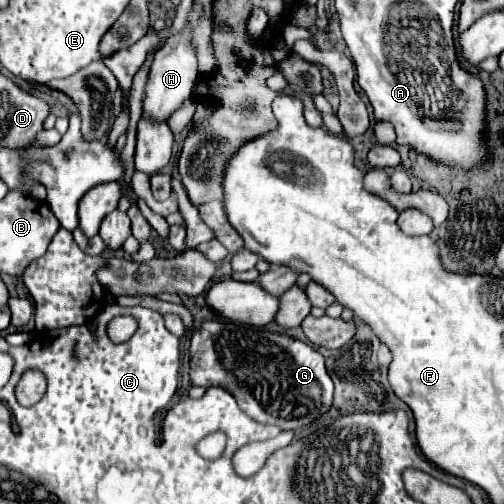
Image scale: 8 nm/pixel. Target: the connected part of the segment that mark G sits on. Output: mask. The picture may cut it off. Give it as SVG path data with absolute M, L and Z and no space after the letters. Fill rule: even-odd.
M203 320L191 338L189 350L191 382L195 386L219 386L229 390L239 408L261 424L297 430L311 424L331 406L333 380L327 374L323 354L287 334L265 332L229 320Z

